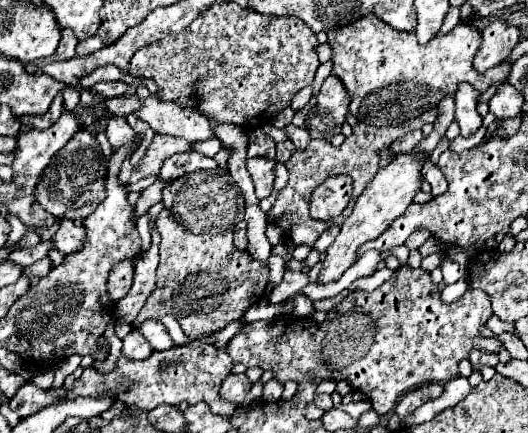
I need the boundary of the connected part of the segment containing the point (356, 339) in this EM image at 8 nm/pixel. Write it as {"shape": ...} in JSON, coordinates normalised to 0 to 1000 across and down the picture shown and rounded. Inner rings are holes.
{"shape":[[[759,614],[759,619],[748,624],[744,637],[741,637],[729,656],[722,656],[710,674],[669,674],[669,679],[661,679],[634,716],[619,721],[619,734],[616,734],[612,744],[597,744],[593,734],[555,734],[555,730],[532,730],[532,734],[521,734],[521,739],[479,744],[479,748],[464,753],[468,762],[456,762],[441,785],[434,785],[426,804],[430,804],[430,818],[441,827],[441,836],[460,836],[468,850],[475,850],[475,845],[494,845],[498,855],[513,855],[513,859],[521,859],[521,873],[525,873],[532,887],[540,887],[544,878],[574,882],[574,878],[585,878],[585,873],[638,878],[638,882],[642,882],[642,878],[657,878],[657,882],[665,887],[665,896],[676,901],[676,905],[684,905],[684,910],[691,910],[691,915],[699,919],[706,947],[710,947],[718,961],[725,961],[725,956],[733,956],[737,947],[744,947],[744,938],[752,933],[752,924],[756,924],[763,910],[771,910],[775,901],[794,896],[794,891],[801,891],[805,882],[850,882],[854,873],[862,873],[862,868],[869,864],[869,859],[866,859],[866,841],[869,841],[877,827],[888,827],[892,804],[911,804],[911,808],[922,808],[922,813],[941,813],[941,808],[949,804],[949,790],[945,790],[941,781],[915,781],[915,776],[907,771],[907,758],[926,739],[926,730],[934,730],[934,721],[930,721],[926,684],[919,684],[919,674],[911,674],[911,670],[884,670],[873,693],[854,697],[854,702],[843,702],[843,697],[835,693],[835,684],[831,684],[828,661],[816,651],[813,628],[805,628],[801,619],[782,624],[782,619],[775,619],[775,614]]]}

